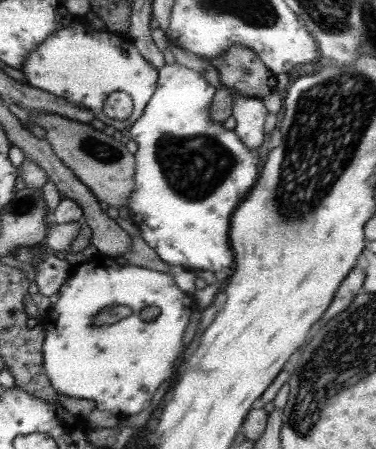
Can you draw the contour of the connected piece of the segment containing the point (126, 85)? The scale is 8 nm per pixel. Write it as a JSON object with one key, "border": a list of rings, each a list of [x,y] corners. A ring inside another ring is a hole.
{"border":[[[76,18],[70,26],[62,26],[50,34],[28,56],[30,58],[26,58],[22,66],[27,84],[91,109],[95,118],[104,122],[109,131],[130,128],[144,114],[159,78],[154,66],[133,49],[130,39],[109,30],[97,31],[84,18]],[[116,91],[126,92],[133,102],[133,113],[126,120],[108,118],[103,111],[104,100]]]}

